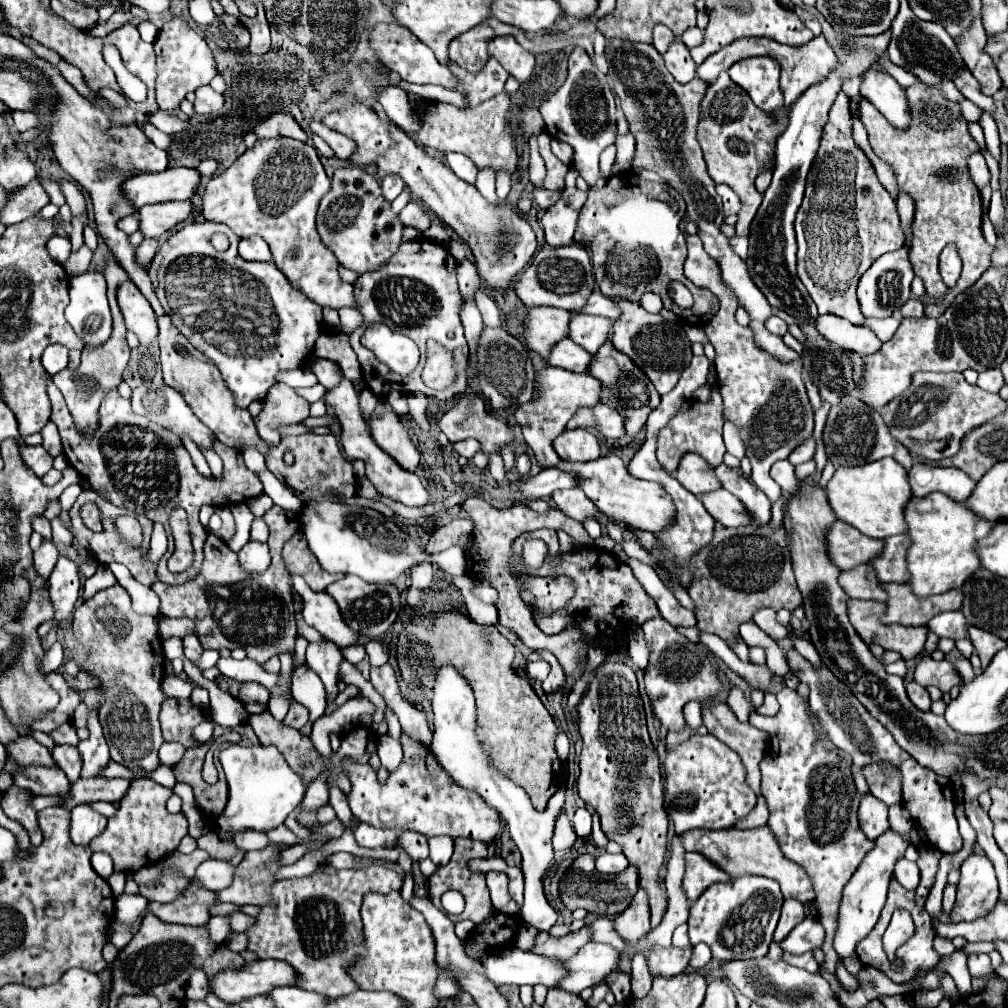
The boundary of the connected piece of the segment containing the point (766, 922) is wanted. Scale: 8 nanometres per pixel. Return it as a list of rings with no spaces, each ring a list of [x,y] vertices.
[[[742,876],[726,884],[712,884],[690,908],[690,942],[708,944],[712,958],[720,962],[766,956],[780,918],[782,902],[784,898],[778,882],[762,876]]]

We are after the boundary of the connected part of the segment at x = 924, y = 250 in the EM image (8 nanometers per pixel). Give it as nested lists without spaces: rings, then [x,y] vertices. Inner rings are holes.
[[[922,82],[908,86],[906,98],[912,122],[906,130],[888,126],[890,136],[886,136],[886,118],[876,110],[876,106],[866,98],[860,102],[860,120],[868,130],[872,150],[894,168],[900,190],[908,192],[916,204],[912,224],[914,240],[910,246],[910,262],[914,272],[924,280],[930,296],[946,296],[944,304],[926,306],[928,318],[938,318],[940,308],[946,308],[952,298],[970,288],[990,268],[990,254],[994,250],[994,246],[990,246],[982,236],[982,198],[968,172],[968,156],[978,150],[978,144],[968,132],[968,120],[962,116],[960,104],[946,100],[940,92],[942,90],[938,86],[928,86]],[[948,242],[956,244],[964,264],[962,282],[958,282],[954,290],[948,290],[938,274],[938,256]]]

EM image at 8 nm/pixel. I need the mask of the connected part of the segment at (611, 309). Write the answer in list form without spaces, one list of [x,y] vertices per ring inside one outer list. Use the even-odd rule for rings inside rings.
[[[594,290],[592,296],[588,298],[584,314],[598,314],[598,316],[608,316],[608,318],[616,320],[620,316],[620,308],[618,308],[616,300],[604,296],[600,290]]]

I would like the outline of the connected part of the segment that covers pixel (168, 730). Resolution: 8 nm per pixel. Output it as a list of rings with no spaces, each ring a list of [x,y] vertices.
[[[168,698],[162,702],[160,722],[166,742],[180,742],[186,748],[196,746],[192,740],[192,728],[204,722],[206,714],[190,702],[190,698]]]

